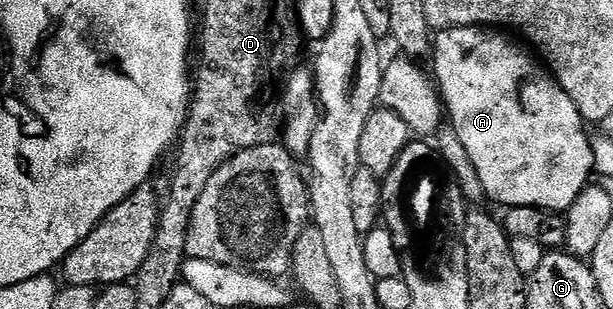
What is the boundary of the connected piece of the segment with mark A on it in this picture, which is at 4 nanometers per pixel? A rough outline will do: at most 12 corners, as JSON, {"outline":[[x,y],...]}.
{"outline":[[489,27],[432,46],[444,112],[490,202],[564,214],[587,122]]}

